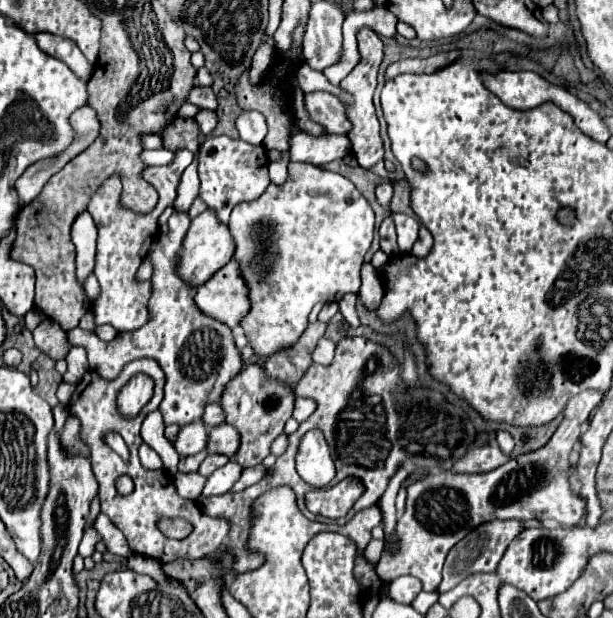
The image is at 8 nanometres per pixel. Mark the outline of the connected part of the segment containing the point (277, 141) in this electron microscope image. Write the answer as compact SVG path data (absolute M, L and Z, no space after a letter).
M276 54L274 64L270 66L270 70L264 74L264 78L258 84L250 82L250 68L246 72L242 72L242 78L238 78L238 84L234 86L236 92L236 100L238 106L242 110L256 110L260 114L264 114L266 122L268 122L268 134L262 142L262 146L266 150L276 148L276 150L290 150L290 132L300 132L300 128L296 126L294 120L294 112L290 108L290 92L292 92L292 72L294 68L300 64L300 58L290 58L284 54Z

